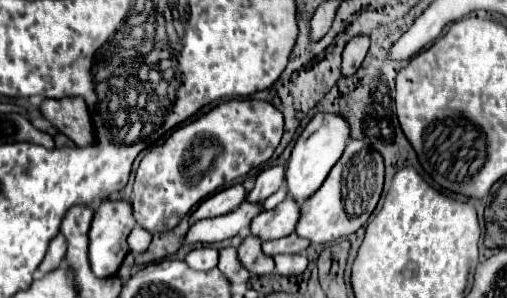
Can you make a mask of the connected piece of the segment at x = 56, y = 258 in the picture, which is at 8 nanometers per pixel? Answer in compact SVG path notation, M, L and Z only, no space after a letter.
M59 233L51 245L49 245L49 251L45 255L45 259L41 261L39 265L39 271L45 275L45 273L51 273L53 269L59 269L63 259L65 259L65 249L67 249L67 243L65 243L65 237Z

